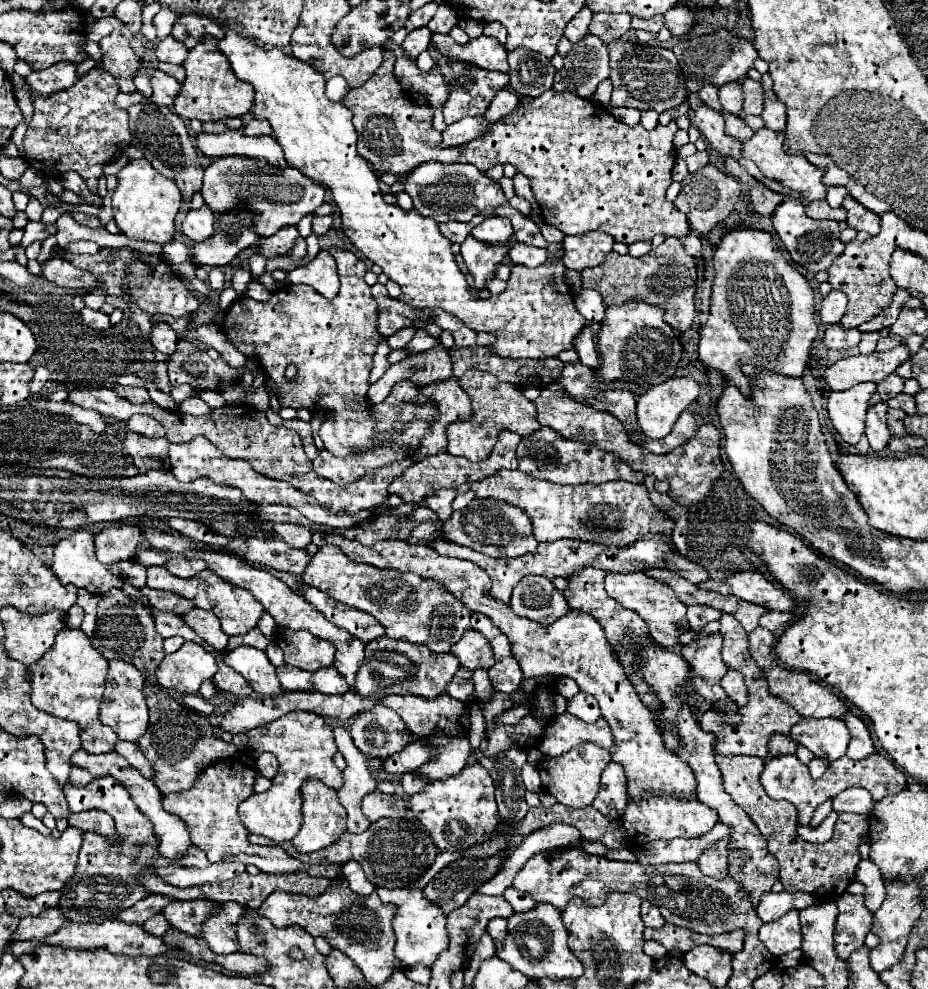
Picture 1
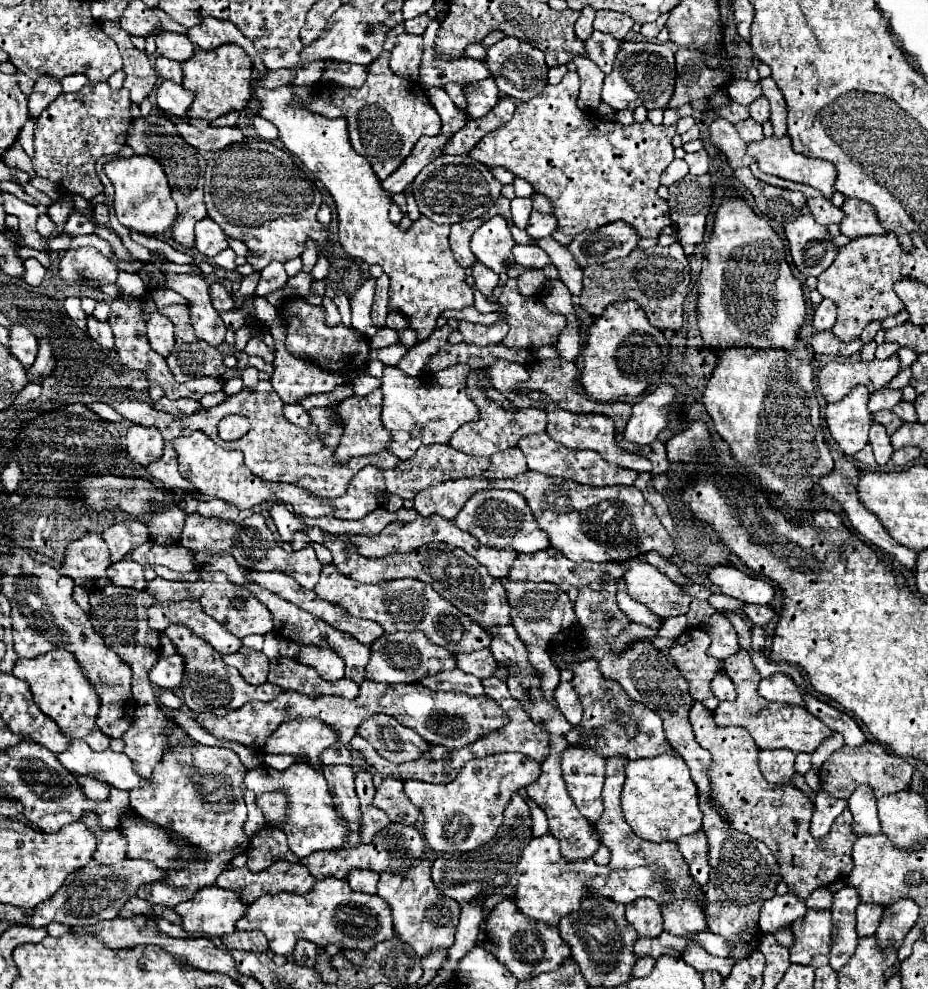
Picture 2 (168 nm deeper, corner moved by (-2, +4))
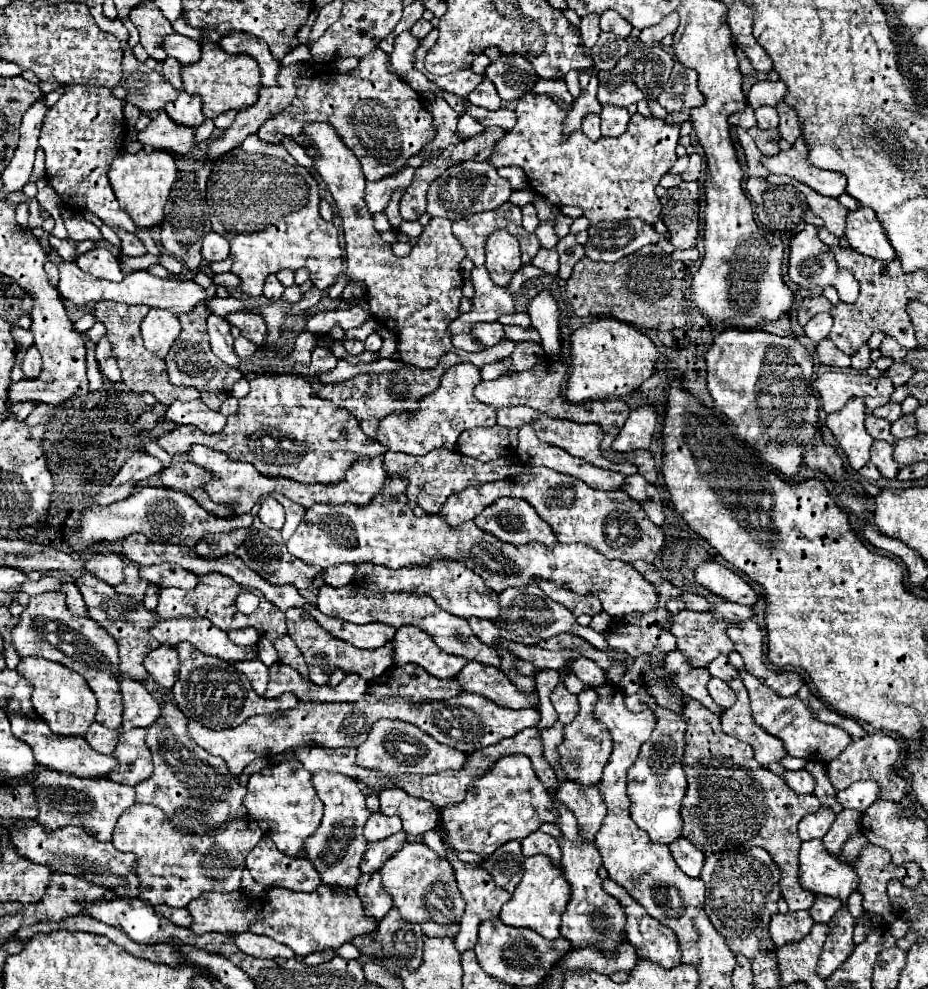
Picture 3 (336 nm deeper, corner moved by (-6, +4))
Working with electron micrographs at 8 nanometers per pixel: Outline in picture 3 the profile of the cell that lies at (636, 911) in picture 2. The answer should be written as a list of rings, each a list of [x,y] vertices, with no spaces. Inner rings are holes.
[[[604,879],[602,887],[604,887],[604,891],[606,891],[608,895],[612,895],[614,899],[618,899],[618,903],[624,907],[624,913],[626,913],[624,933],[626,933],[628,943],[634,945],[636,955],[638,955],[640,959],[648,959],[648,961],[664,967],[664,969],[676,967],[676,965],[682,961],[682,951],[680,951],[680,947],[678,947],[676,935],[674,935],[668,927],[664,927],[660,921],[656,921],[654,917],[650,917],[650,915],[646,913],[646,909],[644,909],[642,905],[638,905],[624,889],[618,887],[618,883],[614,883],[612,879]]]

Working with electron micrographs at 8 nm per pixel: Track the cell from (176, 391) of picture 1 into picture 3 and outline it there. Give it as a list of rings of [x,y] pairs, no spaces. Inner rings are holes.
[[[98,301],[92,309],[92,315],[96,317],[96,321],[106,327],[106,339],[110,341],[114,359],[118,361],[118,367],[122,371],[122,381],[130,387],[130,391],[134,391],[138,395],[140,393],[152,393],[156,397],[156,401],[166,405],[166,407],[172,405],[172,401],[200,399],[200,393],[190,389],[190,387],[170,385],[164,359],[146,351],[146,347],[142,345],[140,323],[148,311],[150,309],[146,309],[146,305],[126,305],[126,303],[116,303],[116,301]]]

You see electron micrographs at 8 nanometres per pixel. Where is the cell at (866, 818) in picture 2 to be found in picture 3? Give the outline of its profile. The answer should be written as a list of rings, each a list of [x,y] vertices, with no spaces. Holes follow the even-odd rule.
[[[858,781],[844,791],[838,791],[836,799],[844,809],[856,809],[862,813],[878,799],[878,785],[874,781]]]

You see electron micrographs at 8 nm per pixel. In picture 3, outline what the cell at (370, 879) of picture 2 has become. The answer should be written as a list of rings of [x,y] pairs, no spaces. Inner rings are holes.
[[[364,873],[358,881],[358,889],[356,889],[364,913],[366,917],[374,919],[374,921],[382,921],[384,915],[392,909],[392,897],[390,893],[386,893],[386,889],[382,887],[382,879],[380,873]]]

